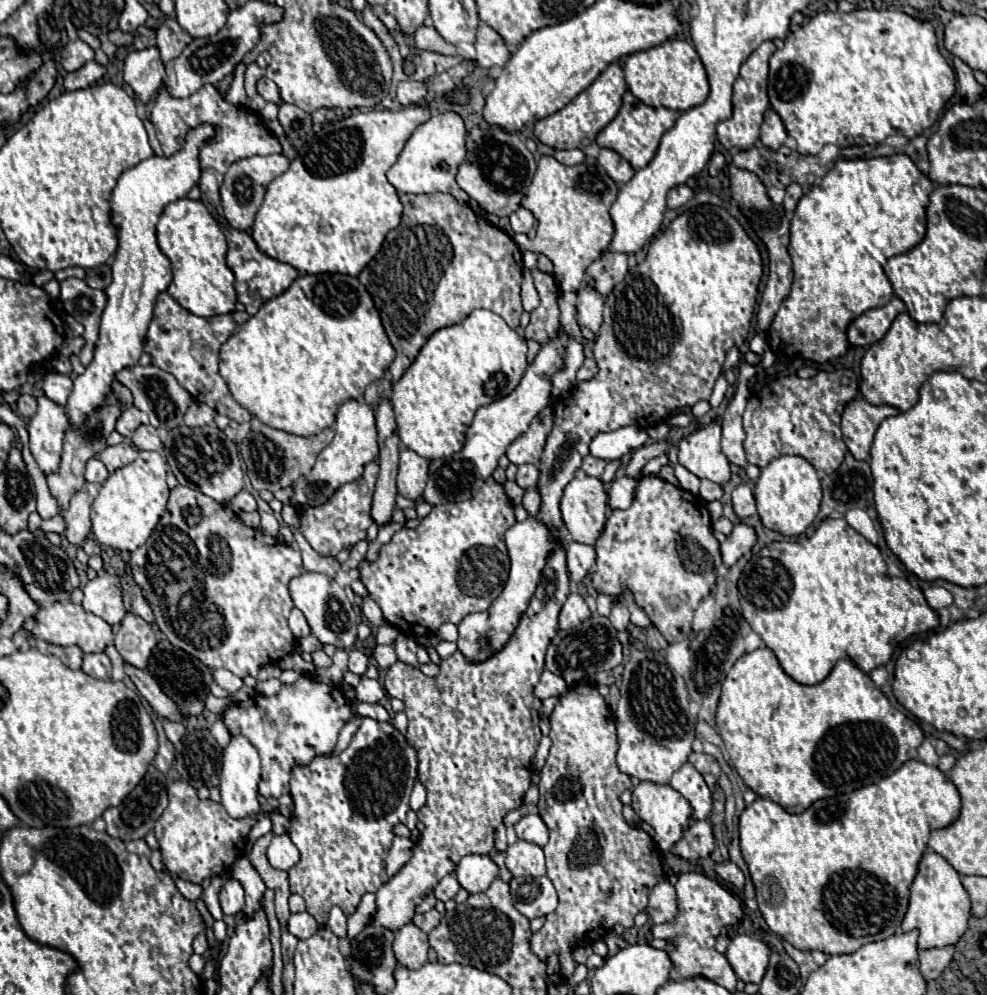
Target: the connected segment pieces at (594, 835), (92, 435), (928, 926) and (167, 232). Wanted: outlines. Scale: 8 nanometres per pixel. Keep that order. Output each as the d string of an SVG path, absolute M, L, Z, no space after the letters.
M576 683L564 695L558 697L558 703L550 715L550 755L546 765L540 769L540 799L538 799L538 815L550 829L550 841L544 847L548 879L554 883L558 893L558 907L550 915L540 931L536 931L530 939L530 949L542 961L548 961L552 953L558 955L560 975L568 979L576 961L572 959L572 951L578 947L586 947L594 943L594 937L604 937L616 923L622 927L632 927L636 913L646 909L648 895L656 883L664 879L660 851L650 835L646 835L640 827L632 827L622 817L622 791L630 789L630 777L622 773L616 765L618 737L614 725L614 713L606 705L604 697L598 693L592 683Z
M106 405L102 409L98 409L84 425L80 427L70 427L66 431L66 439L64 439L64 453L62 453L62 461L60 461L60 467L56 473L50 473L46 477L48 481L48 489L52 493L52 497L58 501L60 505L60 511L66 511L68 507L68 501L70 497L80 491L86 483L84 479L84 467L86 467L86 461L90 457L96 457L102 449L106 449L106 439L108 435L114 431L114 425L116 425L116 419L120 417L120 407L118 405Z
M930 849L924 851L916 879L910 885L910 905L902 921L902 929L904 931L920 929L920 937L918 937L920 949L944 947L956 943L964 935L964 931L968 929L968 919L970 919L970 897L962 887L960 875L942 855Z
M184 197L174 203L168 203L160 215L156 235L158 235L158 247L170 259L170 267L172 267L172 275L174 275L174 279L166 291L184 309L188 309L190 313L194 313L198 317L214 317L214 315L222 315L222 313L232 313L236 309L234 273L226 265L226 249L228 249L226 237L220 231L218 221L210 215L210 211L206 209L206 205L202 201L194 201L194 199Z

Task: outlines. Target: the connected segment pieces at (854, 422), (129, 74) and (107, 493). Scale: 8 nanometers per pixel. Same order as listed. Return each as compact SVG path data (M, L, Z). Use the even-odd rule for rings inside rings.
M854 399L846 405L842 413L842 435L848 451L858 461L866 461L870 457L872 437L878 425L900 411L890 405L872 405L864 399Z
M156 47L144 51L132 51L124 59L124 81L134 89L134 95L146 105L162 87L164 63Z
M140 451L138 459L114 473L102 485L92 503L92 531L100 545L116 551L134 551L146 543L158 519L166 511L168 501L166 463L156 451Z

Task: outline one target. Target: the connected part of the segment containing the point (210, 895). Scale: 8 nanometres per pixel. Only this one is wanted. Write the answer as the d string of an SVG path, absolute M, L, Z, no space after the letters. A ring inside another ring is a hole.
M221 875L213 877L210 887L204 889L204 893L202 893L202 901L206 903L206 907L208 907L208 911L212 913L214 919L222 919L222 917L224 917L224 913L222 913L222 909L220 909L218 894L222 885L226 882L226 879L226 877Z

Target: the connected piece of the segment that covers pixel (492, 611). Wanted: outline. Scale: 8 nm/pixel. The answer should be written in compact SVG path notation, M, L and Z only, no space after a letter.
M528 489L522 501L524 509L530 513L530 517L522 523L512 525L506 531L506 547L508 547L508 555L510 555L510 575L508 581L502 589L502 595L498 595L498 599L494 599L494 603L490 605L490 609L480 615L478 613L478 621L480 617L484 617L484 625L476 625L476 619L472 621L472 615L468 615L468 621L464 619L462 625L458 625L458 651L470 661L470 663L482 663L486 659L490 659L490 655L496 655L498 651L502 651L502 647L510 641L510 635L514 633L514 629L518 627L518 619L524 615L536 585L540 581L540 573L546 565L548 555L554 549L554 543L550 541L550 531L546 525L542 525L536 519L536 513L540 509L540 495L536 489Z

